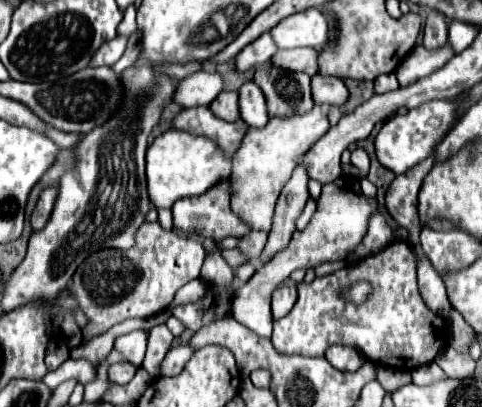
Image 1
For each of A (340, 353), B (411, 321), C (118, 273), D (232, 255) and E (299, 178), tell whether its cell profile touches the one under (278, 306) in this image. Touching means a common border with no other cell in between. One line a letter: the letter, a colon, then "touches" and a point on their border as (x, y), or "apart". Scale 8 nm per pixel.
A: apart
B: touches (293, 306)
C: apart
D: apart
E: apart

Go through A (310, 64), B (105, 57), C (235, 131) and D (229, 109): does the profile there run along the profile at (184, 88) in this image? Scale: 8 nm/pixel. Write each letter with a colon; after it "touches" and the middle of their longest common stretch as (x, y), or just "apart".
A: apart
B: apart
C: touches (195, 106)
D: touches (216, 97)

